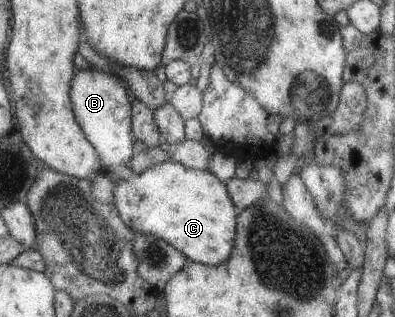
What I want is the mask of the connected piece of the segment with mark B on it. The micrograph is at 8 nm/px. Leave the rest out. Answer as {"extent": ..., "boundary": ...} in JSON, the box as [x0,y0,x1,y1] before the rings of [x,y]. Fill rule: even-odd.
{"extent":[70,66,133,169],"boundary":[[[92,66],[74,71],[70,84],[71,110],[81,132],[98,154],[102,169],[123,166],[133,155],[131,111],[128,91],[114,74],[97,71]]]}

